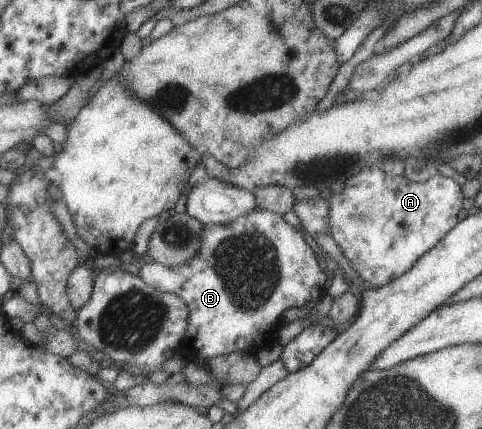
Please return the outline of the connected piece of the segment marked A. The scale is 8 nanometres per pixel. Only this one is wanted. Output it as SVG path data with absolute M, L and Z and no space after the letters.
M361 168L344 179L343 185L334 190L328 201L329 233L339 247L343 257L371 287L381 287L407 271L428 249L431 249L457 223L457 213L463 201L460 185L453 179L431 172L424 182L412 182L403 174L385 174L382 168Z

